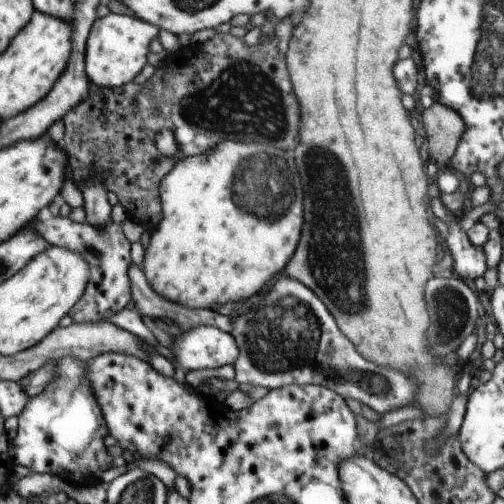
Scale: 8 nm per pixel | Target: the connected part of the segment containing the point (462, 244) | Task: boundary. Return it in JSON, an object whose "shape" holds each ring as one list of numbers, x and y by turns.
{"shape":[[437,198,431,200,431,212,437,220,441,220,447,226,445,244,451,254,453,272,463,282,471,285,473,280,481,278,487,270,483,250,481,247,473,246,465,232,459,228,459,214,449,212]]}

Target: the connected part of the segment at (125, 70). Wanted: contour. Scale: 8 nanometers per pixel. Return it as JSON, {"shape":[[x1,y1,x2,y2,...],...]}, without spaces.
{"shape":[[109,13,95,19,85,41,84,72,89,81,101,88,117,88,133,80,147,62,149,42,157,36,157,26,145,24,125,14]]}

